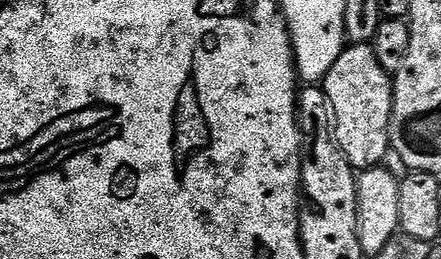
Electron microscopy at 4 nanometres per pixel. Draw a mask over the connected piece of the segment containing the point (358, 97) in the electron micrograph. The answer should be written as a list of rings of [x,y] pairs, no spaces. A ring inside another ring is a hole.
[[[349,43],[322,82],[332,110],[336,144],[357,170],[383,165],[387,161],[384,159],[390,156],[393,83],[393,77],[383,68],[371,43]]]

